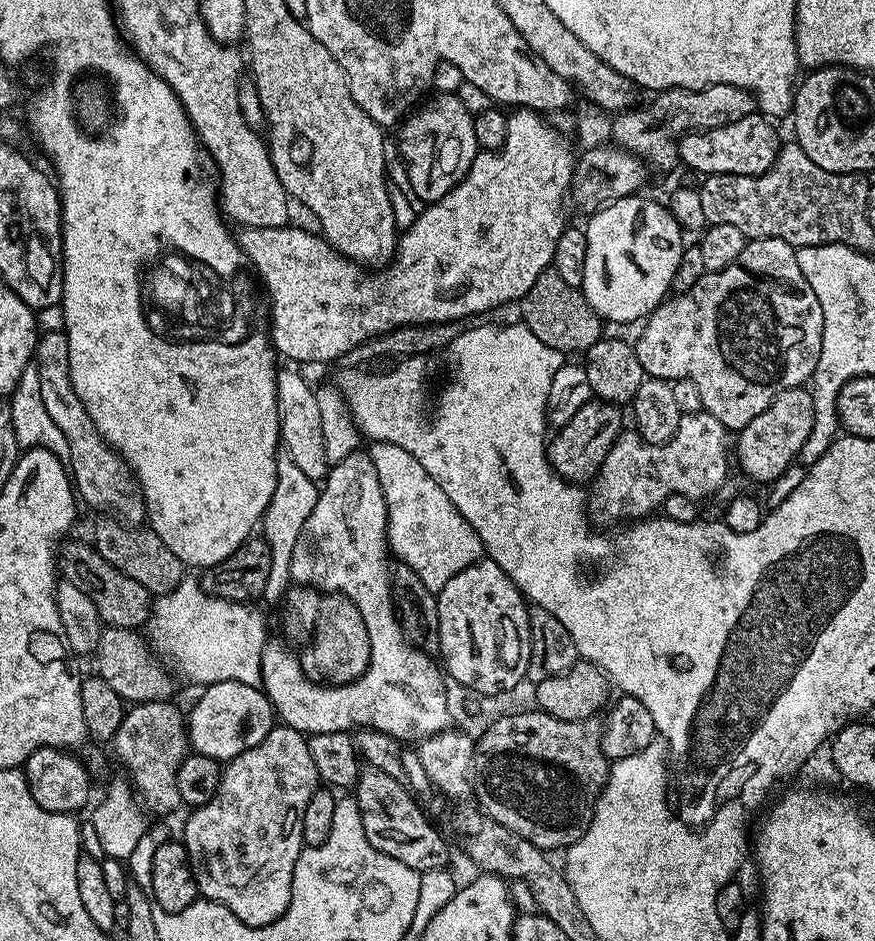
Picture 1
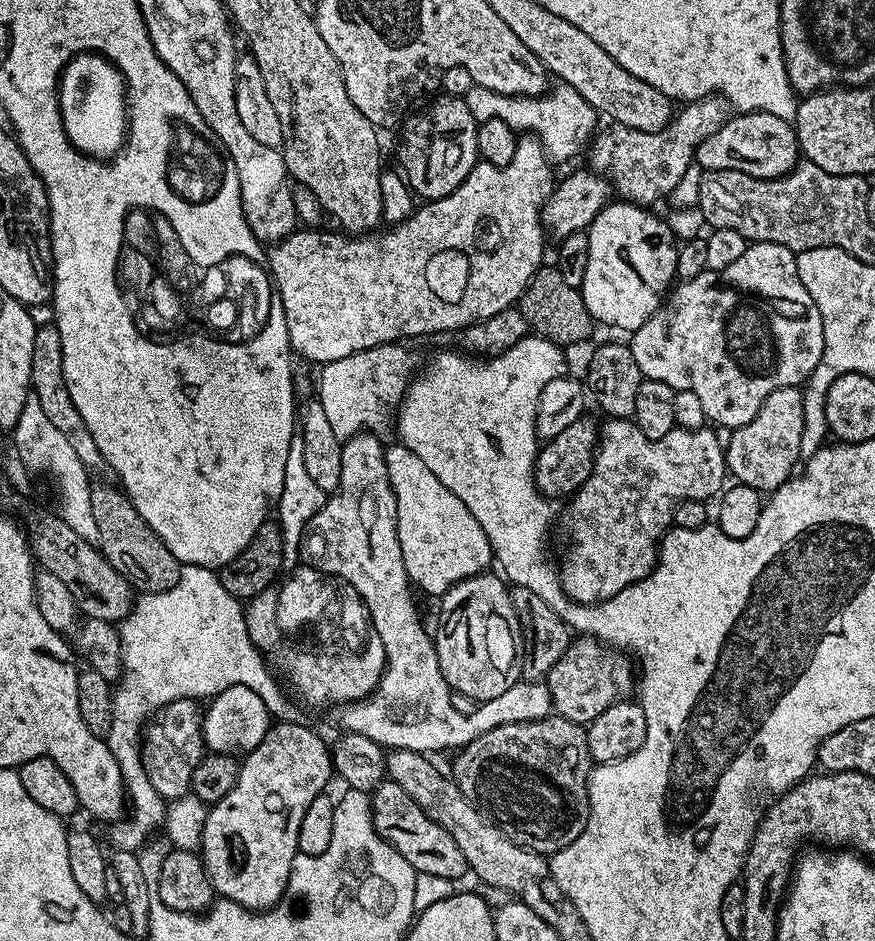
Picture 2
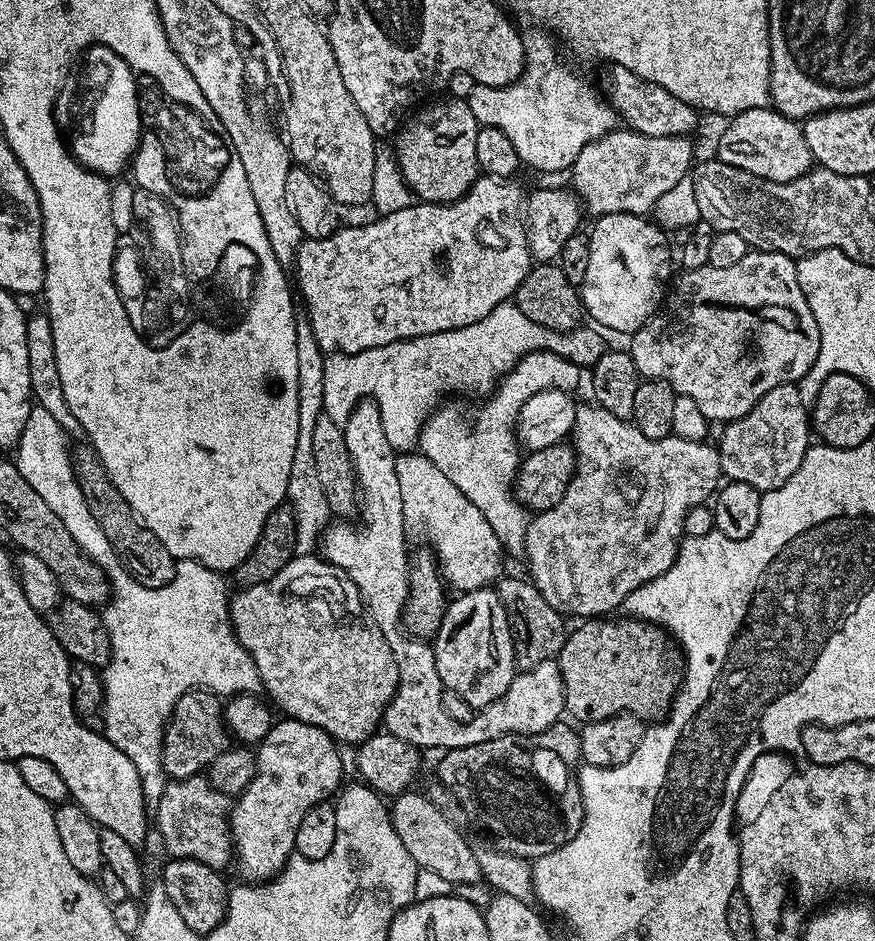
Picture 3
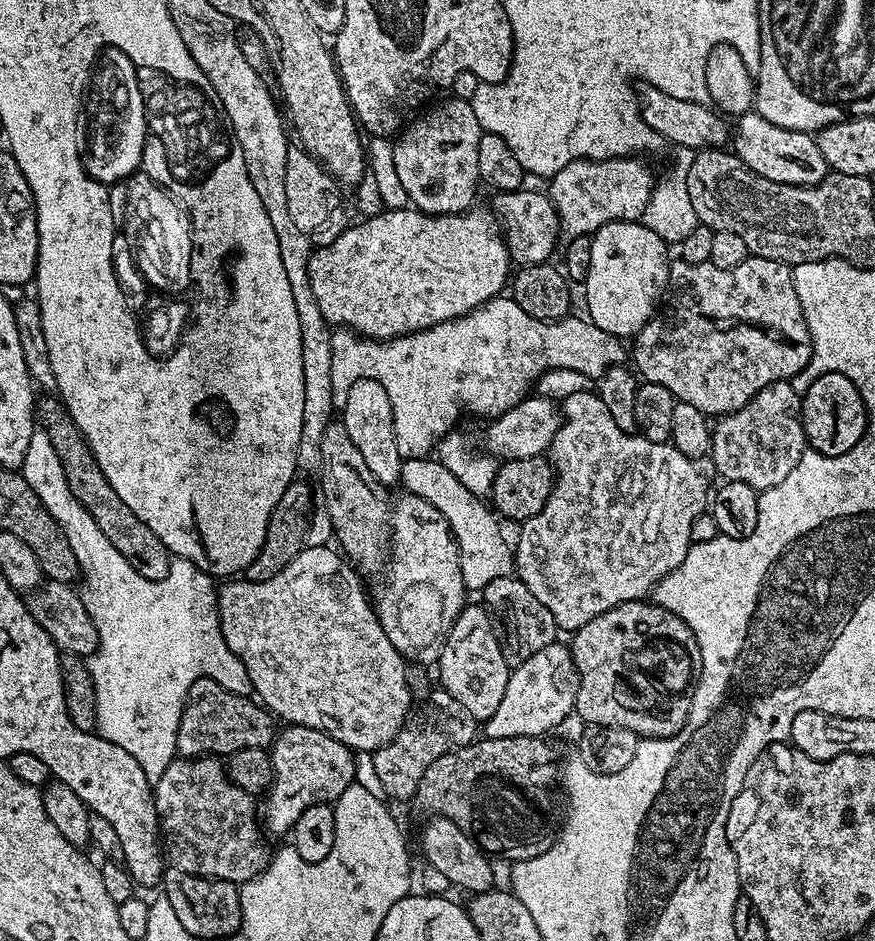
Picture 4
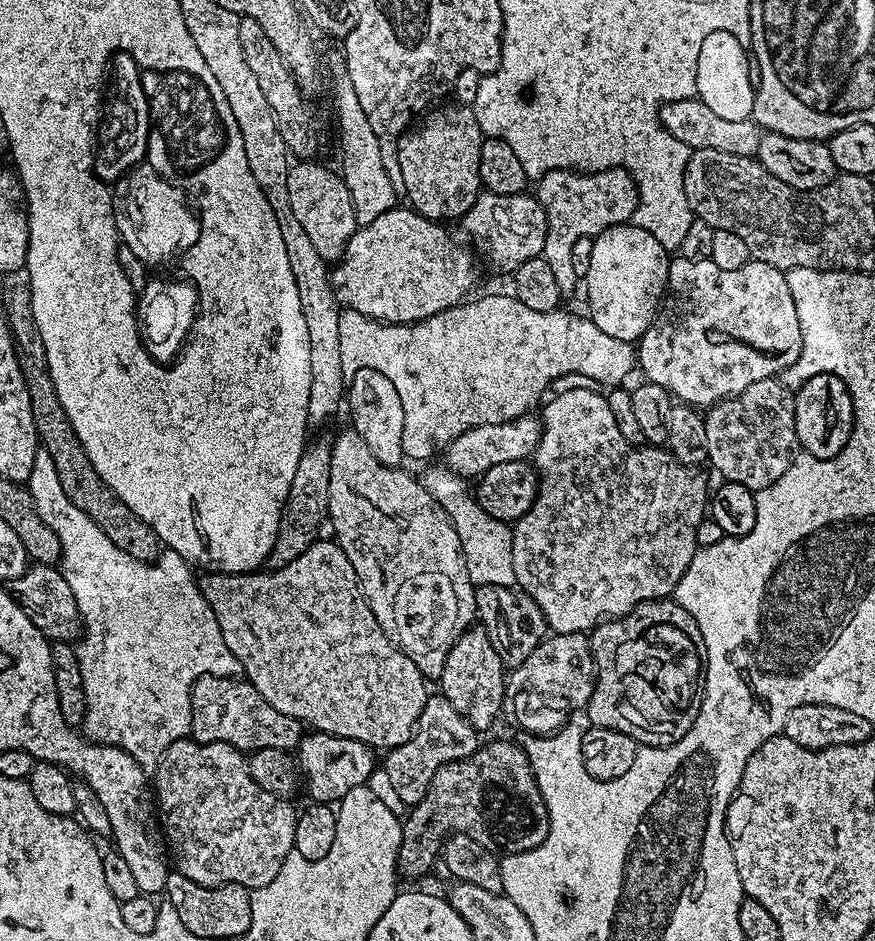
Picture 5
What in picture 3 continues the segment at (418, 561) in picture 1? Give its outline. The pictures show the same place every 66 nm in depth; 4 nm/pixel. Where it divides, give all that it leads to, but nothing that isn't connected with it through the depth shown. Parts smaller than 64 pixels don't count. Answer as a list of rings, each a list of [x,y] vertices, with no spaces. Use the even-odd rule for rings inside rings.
[[[400,454],[396,457],[396,473],[398,474],[398,487],[402,490],[402,510],[404,511],[404,527],[409,533],[420,532],[425,528],[428,531],[428,540],[432,543],[431,551],[438,561],[442,579],[449,589],[456,588],[457,593],[473,592],[475,588],[491,585],[492,579],[500,572],[504,564],[505,549],[500,543],[498,534],[494,534],[494,526],[486,522],[486,514],[442,474],[428,462],[422,454]]]

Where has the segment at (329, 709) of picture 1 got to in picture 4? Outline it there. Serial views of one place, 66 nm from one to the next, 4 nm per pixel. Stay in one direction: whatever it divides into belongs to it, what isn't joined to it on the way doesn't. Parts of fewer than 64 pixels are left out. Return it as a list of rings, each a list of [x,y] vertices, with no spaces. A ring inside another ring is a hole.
[[[359,380],[351,386],[342,411],[346,434],[350,434],[354,446],[362,450],[362,458],[366,458],[366,466],[370,466],[374,478],[382,484],[395,485],[400,479],[402,457],[399,454],[398,442],[395,441],[394,414],[386,390],[376,380]],[[561,641],[538,650],[533,657],[509,671],[501,705],[482,726],[486,738],[543,737],[575,711],[580,673],[573,661],[571,647]]]

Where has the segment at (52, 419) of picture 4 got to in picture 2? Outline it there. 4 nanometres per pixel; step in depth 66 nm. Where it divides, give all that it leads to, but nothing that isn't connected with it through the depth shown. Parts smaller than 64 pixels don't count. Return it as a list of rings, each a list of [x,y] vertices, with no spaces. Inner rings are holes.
[[[99,482],[93,483],[90,489],[90,510],[94,510],[94,526],[98,526],[98,547],[118,571],[127,578],[133,589],[145,592],[161,592],[170,590],[180,581],[180,561],[170,554],[166,542],[150,530],[150,526],[138,514],[132,501],[123,491],[111,492],[103,488]]]

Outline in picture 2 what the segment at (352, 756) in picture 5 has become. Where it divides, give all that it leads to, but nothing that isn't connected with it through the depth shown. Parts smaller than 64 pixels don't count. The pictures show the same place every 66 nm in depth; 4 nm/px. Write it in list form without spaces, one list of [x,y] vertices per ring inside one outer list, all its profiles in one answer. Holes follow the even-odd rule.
[[[273,723],[262,742],[240,760],[240,773],[238,782],[234,782],[234,790],[209,807],[198,855],[204,861],[204,869],[217,897],[233,900],[247,909],[265,910],[274,907],[284,896],[292,859],[297,854],[302,818],[306,818],[310,802],[325,795],[327,788],[324,787],[334,776],[329,745],[324,745],[323,738],[308,727],[307,723]]]

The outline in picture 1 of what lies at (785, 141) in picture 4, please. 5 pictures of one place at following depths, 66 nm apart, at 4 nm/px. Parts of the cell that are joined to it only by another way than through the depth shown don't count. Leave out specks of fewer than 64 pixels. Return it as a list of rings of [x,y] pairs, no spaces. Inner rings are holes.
[[[760,114],[738,118],[726,126],[685,132],[678,140],[678,160],[706,176],[760,176],[776,161],[782,140],[772,129],[773,121]]]

